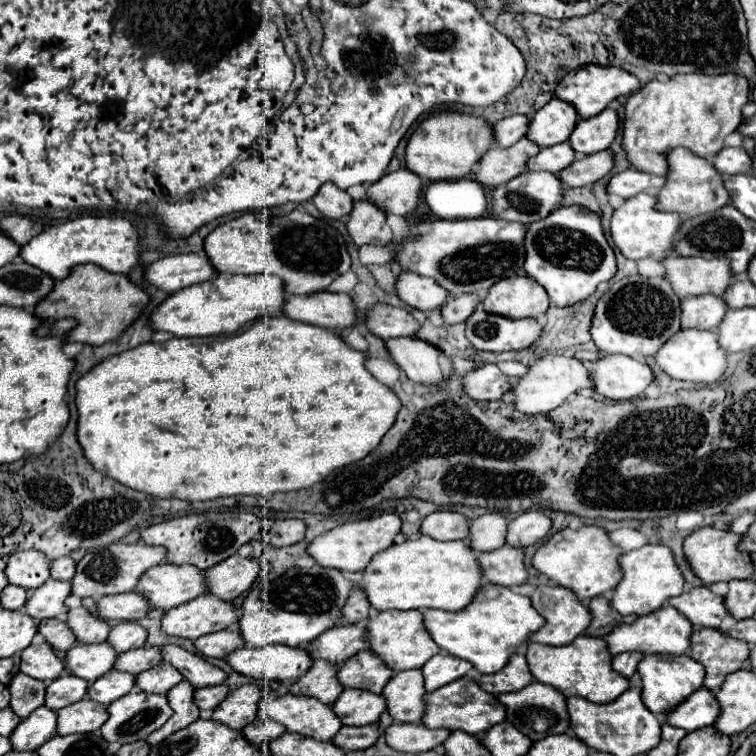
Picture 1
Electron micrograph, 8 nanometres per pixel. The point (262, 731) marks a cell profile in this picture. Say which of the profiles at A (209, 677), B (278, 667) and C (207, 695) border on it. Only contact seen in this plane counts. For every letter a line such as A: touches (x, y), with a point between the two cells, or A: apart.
A: apart
B: apart
C: apart

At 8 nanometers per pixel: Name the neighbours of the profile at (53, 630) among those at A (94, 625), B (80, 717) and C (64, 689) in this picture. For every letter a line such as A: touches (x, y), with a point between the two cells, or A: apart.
A: touches (71, 630)
B: apart
C: apart

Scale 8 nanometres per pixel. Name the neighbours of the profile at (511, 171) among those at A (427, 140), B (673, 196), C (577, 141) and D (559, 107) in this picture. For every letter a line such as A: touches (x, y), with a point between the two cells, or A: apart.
A: touches (480, 158)
B: apart
C: apart
D: touches (533, 141)

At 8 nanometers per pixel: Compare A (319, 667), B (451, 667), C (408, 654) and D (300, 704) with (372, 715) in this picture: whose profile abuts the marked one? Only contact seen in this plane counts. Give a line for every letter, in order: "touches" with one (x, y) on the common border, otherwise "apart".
A: touches (337, 697)
B: apart
C: apart
D: touches (336, 716)

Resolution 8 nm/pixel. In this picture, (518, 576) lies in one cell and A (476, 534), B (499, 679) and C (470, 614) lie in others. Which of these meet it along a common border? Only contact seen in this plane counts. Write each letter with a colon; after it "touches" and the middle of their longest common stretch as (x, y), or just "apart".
A: touches (491, 550)
B: apart
C: touches (499, 584)

